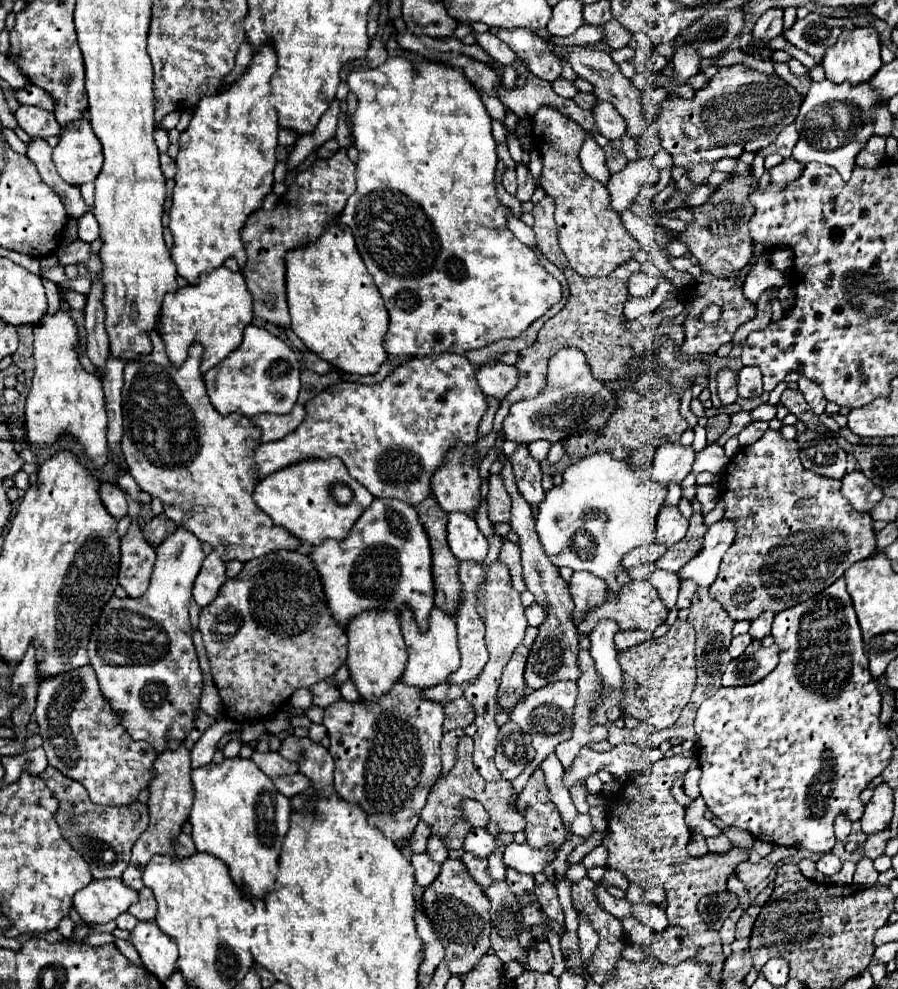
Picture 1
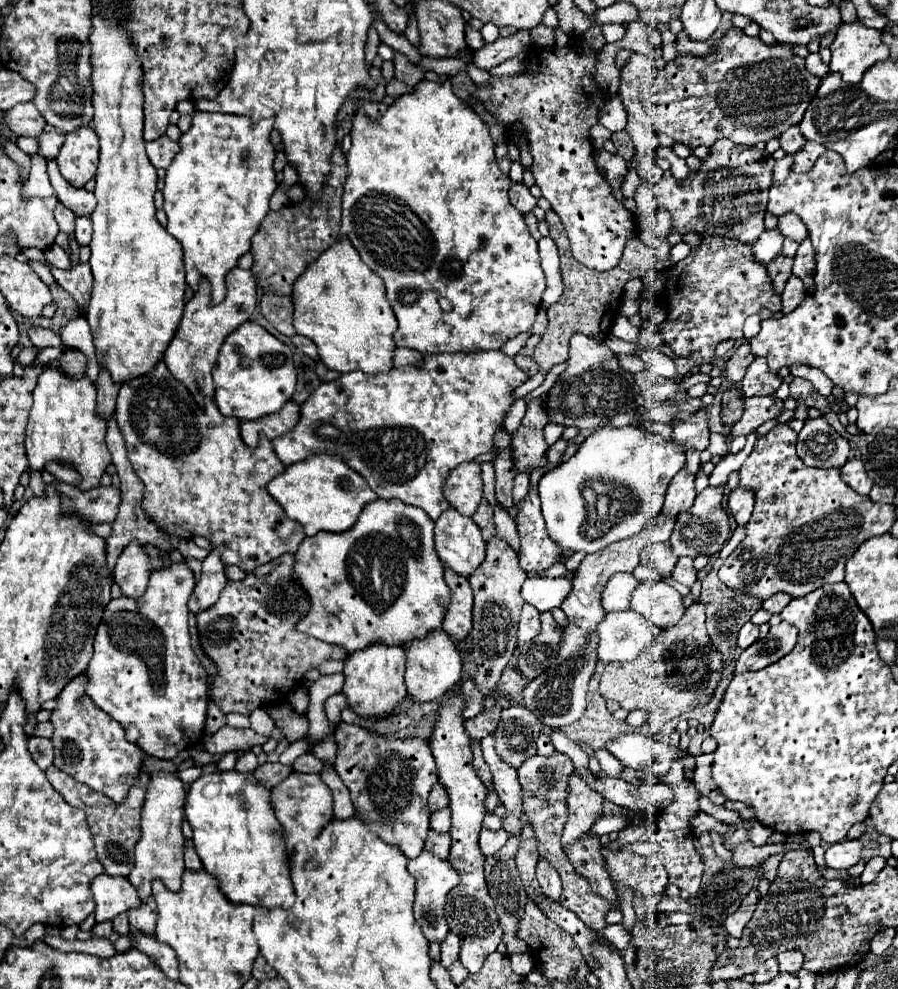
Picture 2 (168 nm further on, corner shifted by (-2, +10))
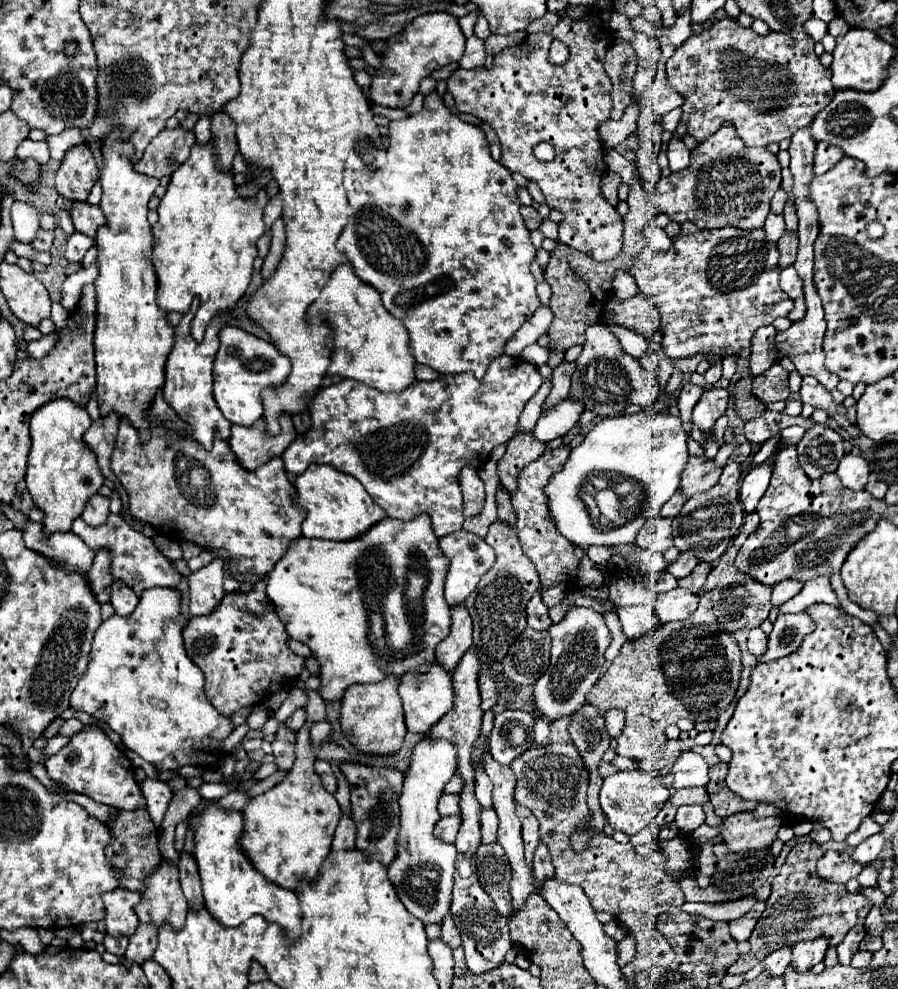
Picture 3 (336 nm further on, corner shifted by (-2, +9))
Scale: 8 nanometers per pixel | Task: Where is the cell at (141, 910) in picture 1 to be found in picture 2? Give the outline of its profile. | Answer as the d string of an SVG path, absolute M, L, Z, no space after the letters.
M154 898L144 902L140 908L130 910L128 922L130 922L130 936L132 938L138 932L154 936L154 928L156 928L156 902L154 902Z

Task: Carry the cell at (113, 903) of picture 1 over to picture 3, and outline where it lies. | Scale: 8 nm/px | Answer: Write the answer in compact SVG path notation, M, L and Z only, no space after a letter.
M114 889L102 895L104 901L104 923L106 933L112 937L118 935L132 935L138 925L138 915L134 911L134 905L140 901L140 893L128 891L128 889Z

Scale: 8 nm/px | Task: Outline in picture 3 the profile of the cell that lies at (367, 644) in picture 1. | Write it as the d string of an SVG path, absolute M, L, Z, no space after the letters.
M386 675L380 683L354 683L350 689L344 691L342 697L342 713L340 723L346 737L366 753L380 753L390 755L400 749L406 725L404 725L404 711L402 701L398 695L400 679L394 675Z

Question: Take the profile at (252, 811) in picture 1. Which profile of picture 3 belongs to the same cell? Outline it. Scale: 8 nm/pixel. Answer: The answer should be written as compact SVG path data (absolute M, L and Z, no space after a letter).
M208 801L204 811L190 815L188 827L194 833L194 857L198 863L204 903L226 927L236 927L252 915L262 915L266 921L278 923L290 937L290 941L298 939L300 927L300 907L294 891L284 889L272 881L268 881L248 859L248 855L240 847L240 839L244 835L244 815L242 811L224 809L218 801Z

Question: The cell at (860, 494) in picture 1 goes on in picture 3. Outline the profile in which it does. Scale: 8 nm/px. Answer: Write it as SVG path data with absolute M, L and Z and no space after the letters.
M848 453L840 461L836 473L838 473L838 477L840 477L840 481L842 481L844 487L848 487L852 491L862 491L866 487L866 483L868 483L870 469L868 469L866 459Z

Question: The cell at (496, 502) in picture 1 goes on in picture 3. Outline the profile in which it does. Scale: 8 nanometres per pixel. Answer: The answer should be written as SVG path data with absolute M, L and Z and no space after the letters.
M516 433L508 441L504 457L498 461L500 487L508 493L514 493L518 487L518 473L534 459L538 459L542 451L546 451L546 443L534 439L532 433Z

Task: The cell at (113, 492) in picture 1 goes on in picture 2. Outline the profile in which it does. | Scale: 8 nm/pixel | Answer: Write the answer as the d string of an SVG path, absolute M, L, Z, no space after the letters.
M47 471L41 472L41 476L46 484L56 484L57 490L64 492L76 506L76 512L84 522L88 524L112 524L118 512L120 504L120 490L114 486L98 486L88 492L74 490L74 486L58 481Z

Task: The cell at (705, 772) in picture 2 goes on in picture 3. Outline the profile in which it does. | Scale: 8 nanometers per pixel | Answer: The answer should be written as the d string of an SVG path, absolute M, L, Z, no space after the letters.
M716 763L710 767L710 781L706 785L706 791L710 795L710 801L714 805L714 811L720 815L720 817L730 817L734 813L740 813L740 811L752 811L758 803L754 801L746 801L738 795L734 795L726 785L724 785L724 779L726 779L726 763Z

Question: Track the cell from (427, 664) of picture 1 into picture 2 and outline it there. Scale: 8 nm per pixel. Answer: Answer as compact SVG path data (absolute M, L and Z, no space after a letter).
M436 630L422 640L414 640L406 646L406 690L408 696L418 702L432 702L438 700L448 688L452 688L460 680L462 660L458 648L454 648L452 638L444 630Z

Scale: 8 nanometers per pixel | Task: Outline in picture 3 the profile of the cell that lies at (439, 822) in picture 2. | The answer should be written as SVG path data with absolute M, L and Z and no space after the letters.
M442 795L438 801L438 813L442 817L458 815L458 795Z

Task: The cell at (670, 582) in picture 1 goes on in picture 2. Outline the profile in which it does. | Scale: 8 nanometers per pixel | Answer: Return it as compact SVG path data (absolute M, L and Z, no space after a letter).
M658 542L658 544L650 544L642 550L642 558L640 562L642 564L648 564L648 566L654 566L662 576L668 576L668 572L672 572L674 564L676 564L676 556L674 552L670 550L670 542Z

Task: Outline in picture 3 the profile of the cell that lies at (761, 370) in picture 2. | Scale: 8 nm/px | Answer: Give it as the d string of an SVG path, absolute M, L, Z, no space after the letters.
M774 363L774 367L770 367L766 373L752 379L752 395L762 403L788 399L788 373L780 367L780 363Z

